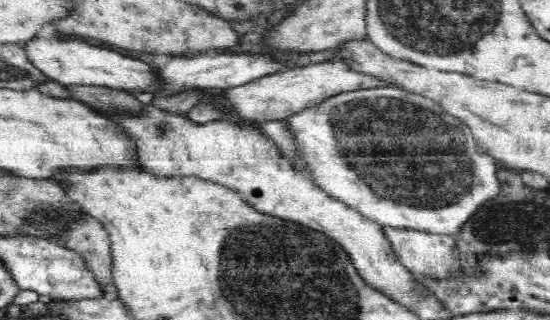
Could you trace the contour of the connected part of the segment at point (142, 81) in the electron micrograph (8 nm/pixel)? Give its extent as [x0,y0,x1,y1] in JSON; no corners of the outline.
[23,37,161,91]

